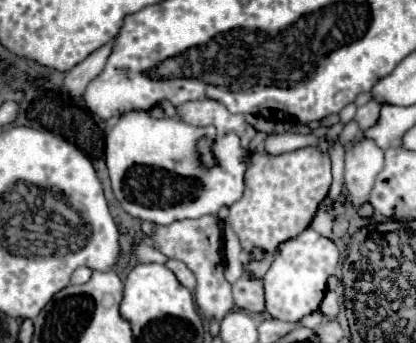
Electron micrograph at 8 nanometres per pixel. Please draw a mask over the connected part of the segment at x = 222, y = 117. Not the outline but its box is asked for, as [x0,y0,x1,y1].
[177,99,257,145]

